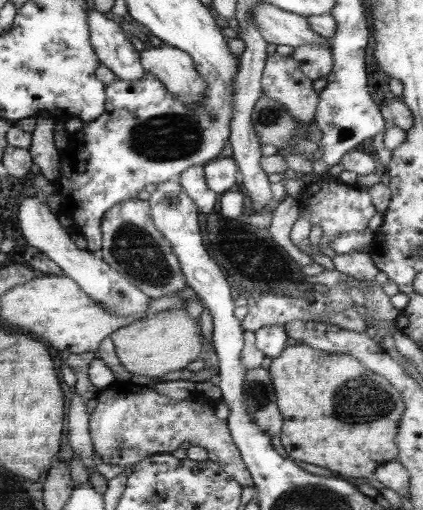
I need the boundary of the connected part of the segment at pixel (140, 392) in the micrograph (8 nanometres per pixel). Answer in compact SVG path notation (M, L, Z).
M115 381L107 389L102 389L96 400L98 403L91 413L89 427L101 462L125 468L137 464L147 455L171 453L183 442L190 442L192 446L205 448L209 460L219 463L231 479L242 486L254 487L253 476L235 446L229 423L215 416L215 408L207 395L196 392L186 399L174 400L160 394L154 385Z

